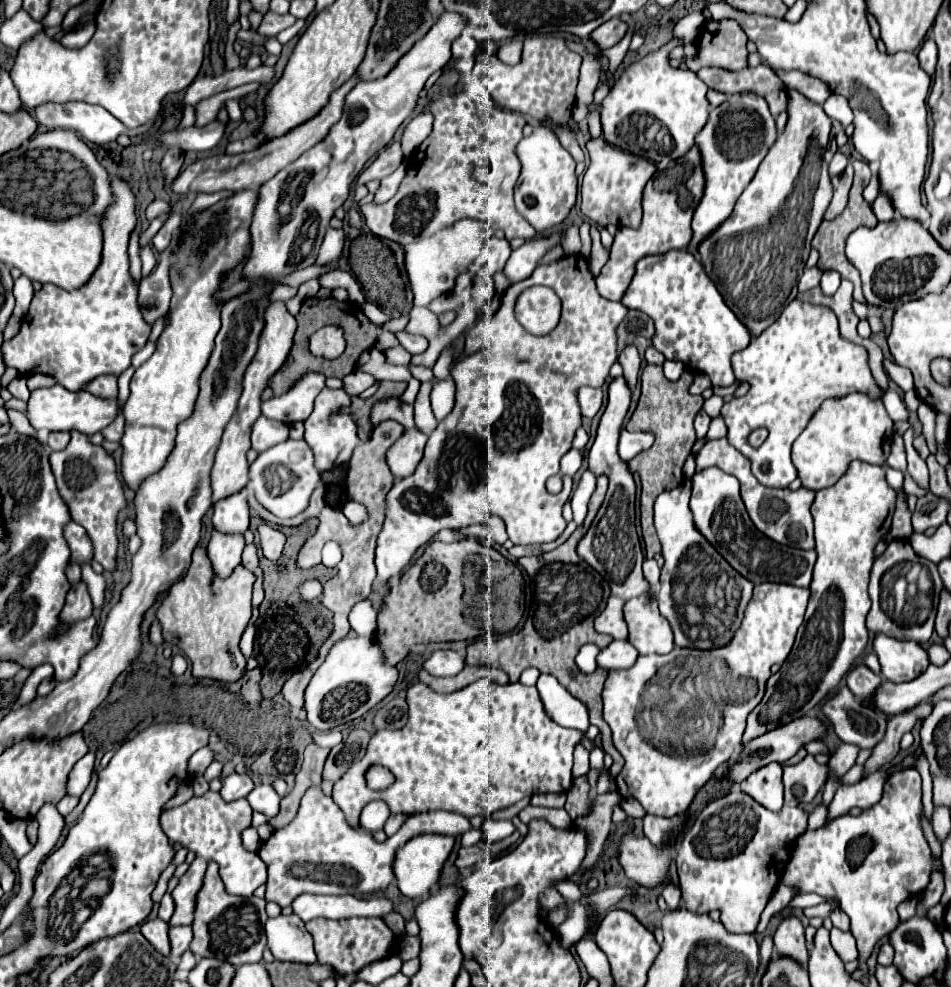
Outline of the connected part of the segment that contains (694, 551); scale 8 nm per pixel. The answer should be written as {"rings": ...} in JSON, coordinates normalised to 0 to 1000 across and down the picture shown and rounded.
{"rings":[[[728,488],[696,498],[688,511],[688,533],[696,551],[696,588],[692,614],[705,630],[711,655],[749,659],[766,652],[782,626],[782,616],[791,606],[791,590],[778,584],[753,555],[734,539],[723,515]]]}

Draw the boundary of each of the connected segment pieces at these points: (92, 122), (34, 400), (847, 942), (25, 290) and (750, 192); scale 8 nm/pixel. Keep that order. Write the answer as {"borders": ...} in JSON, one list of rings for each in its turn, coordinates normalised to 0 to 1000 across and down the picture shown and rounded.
{"borders":[[[[90,103],[44,105],[42,109],[38,109],[38,120],[42,126],[53,130],[80,132],[88,142],[99,146],[111,146],[128,136],[141,136],[141,132],[135,132],[114,111]]],[[[57,389],[55,393],[36,395],[27,407],[27,424],[29,428],[44,438],[76,438],[82,436],[90,442],[107,438],[122,421],[124,407],[122,405],[105,405],[95,397],[72,397]]],[[[875,940],[873,942],[873,952],[875,952],[875,958],[877,963],[881,965],[881,969],[887,973],[887,975],[896,975],[902,971],[902,960],[900,960],[900,952],[894,944],[885,944],[881,940]]],[[[21,280],[19,284],[15,284],[15,300],[17,300],[15,320],[23,322],[25,316],[29,316],[29,308],[34,306],[34,300],[36,300],[34,286],[27,280]]],[[[831,91],[829,93],[829,126],[826,126],[826,132],[818,138],[816,146],[810,150],[810,154],[805,156],[805,160],[801,162],[795,178],[791,180],[791,184],[784,188],[784,193],[780,195],[780,199],[776,201],[774,209],[772,209],[772,215],[770,219],[749,237],[744,239],[736,251],[734,251],[734,257],[736,257],[736,265],[742,274],[742,278],[753,286],[757,298],[761,300],[761,306],[772,314],[772,318],[778,318],[774,316],[774,306],[772,302],[768,302],[768,292],[763,290],[763,282],[757,278],[757,263],[759,263],[759,257],[763,257],[766,253],[766,245],[770,243],[761,243],[761,241],[768,241],[772,237],[778,237],[778,235],[789,235],[789,233],[795,233],[795,231],[801,231],[805,229],[816,215],[822,213],[824,205],[829,203],[829,199],[833,197],[835,188],[837,188],[837,182],[841,178],[841,172],[843,172],[843,166],[845,166],[845,160],[850,156],[850,146],[852,142],[858,138],[860,144],[862,144],[862,152],[866,154],[869,148],[871,148],[871,136],[873,136],[873,120],[866,116],[866,111],[852,103],[848,97],[843,97],[841,93],[837,91]]]]}

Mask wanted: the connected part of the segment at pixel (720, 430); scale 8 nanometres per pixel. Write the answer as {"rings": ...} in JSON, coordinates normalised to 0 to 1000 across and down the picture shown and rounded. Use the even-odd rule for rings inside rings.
{"rings":[[[757,421],[753,426],[747,428],[747,436],[742,440],[742,446],[749,446],[749,444],[757,444],[757,442],[763,442],[763,434],[761,434],[761,428],[757,426]]]}

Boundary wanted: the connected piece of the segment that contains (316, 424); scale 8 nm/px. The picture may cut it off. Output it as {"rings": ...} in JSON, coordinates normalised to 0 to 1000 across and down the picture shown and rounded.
{"rings":[[[341,393],[334,403],[332,403],[332,409],[330,409],[330,415],[328,419],[324,421],[324,426],[320,428],[322,430],[322,440],[320,440],[320,446],[324,448],[324,452],[328,454],[328,460],[330,460],[330,468],[332,468],[332,474],[336,478],[341,476],[347,476],[351,470],[362,470],[366,468],[366,462],[370,462],[370,456],[374,454],[376,450],[376,442],[374,442],[374,430],[370,426],[368,419],[355,419],[358,413],[364,413],[368,411],[368,401],[362,397],[362,395],[347,395],[347,393]]]}

